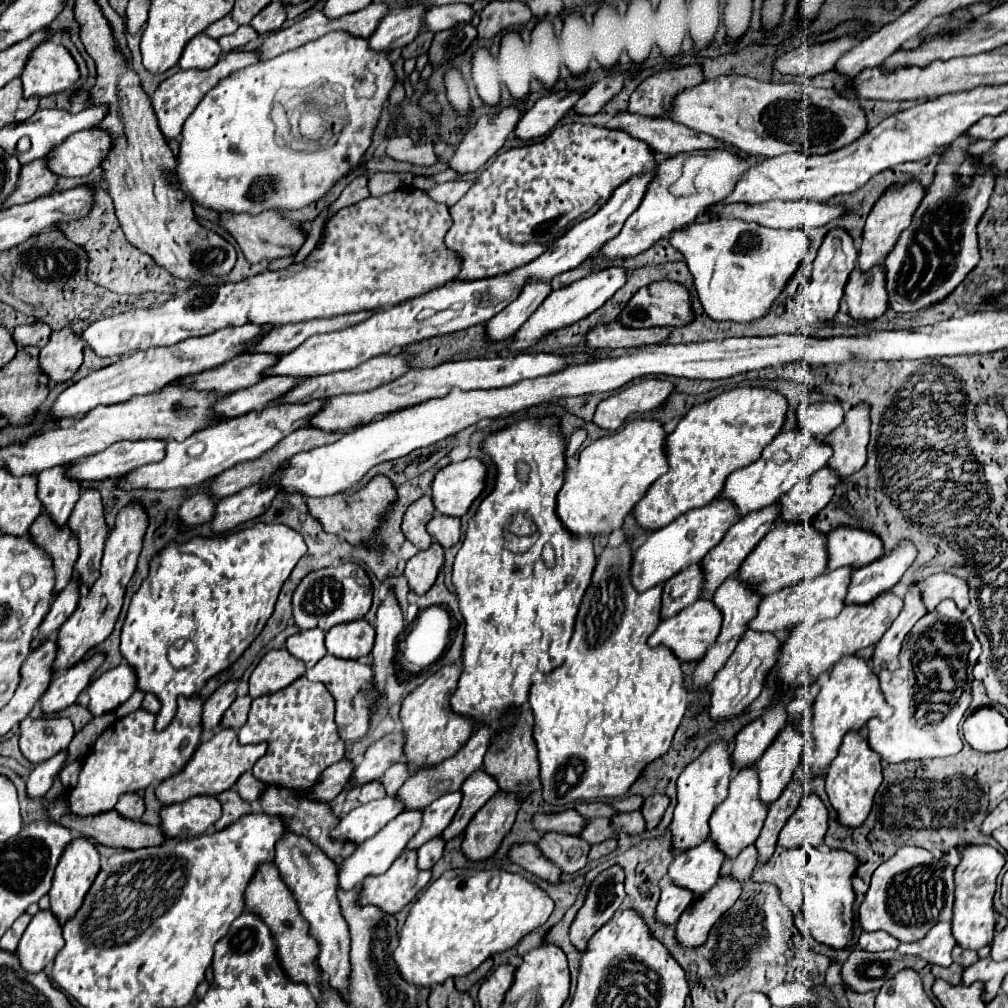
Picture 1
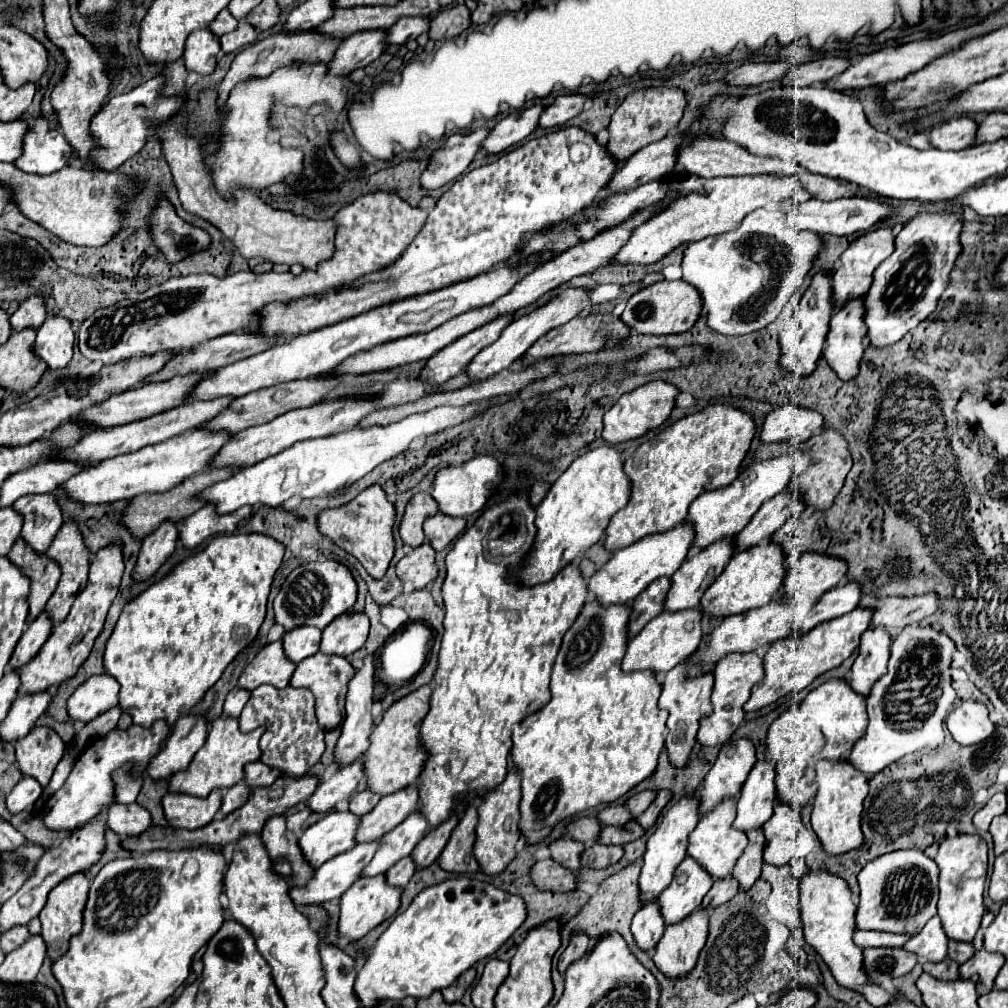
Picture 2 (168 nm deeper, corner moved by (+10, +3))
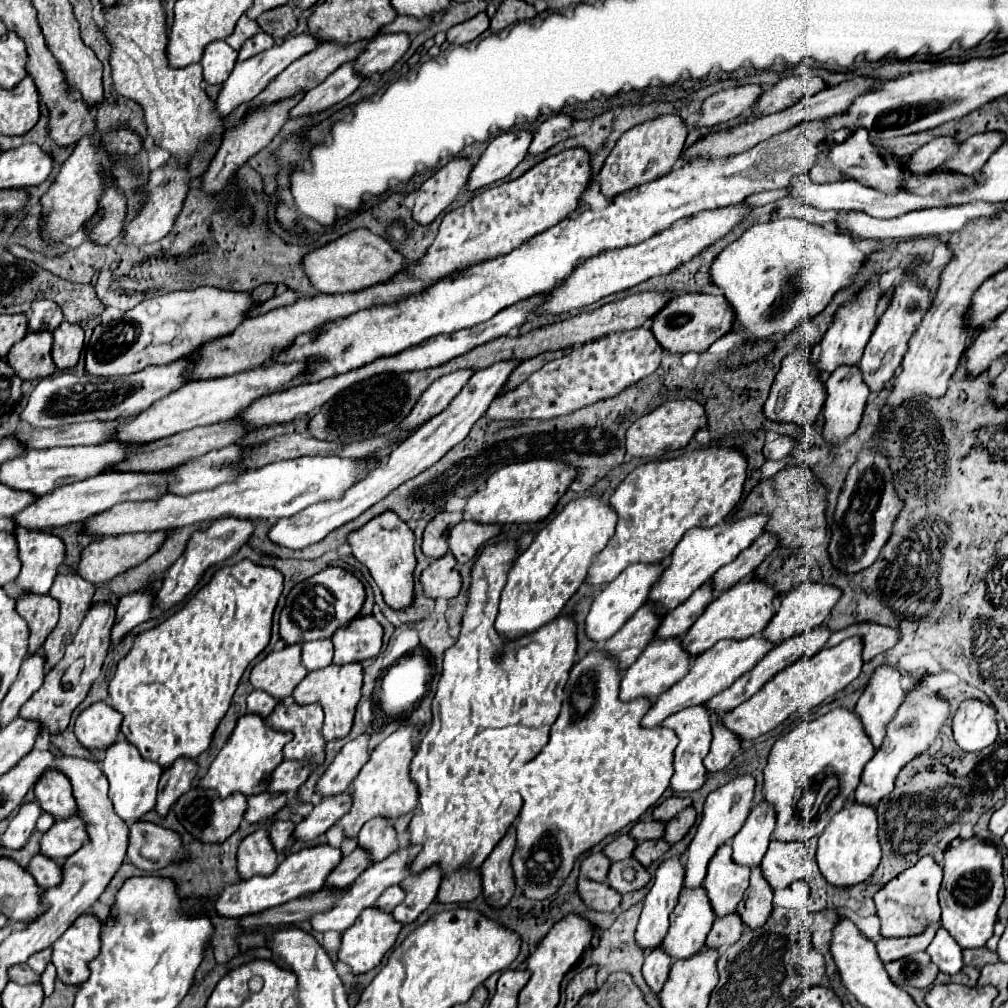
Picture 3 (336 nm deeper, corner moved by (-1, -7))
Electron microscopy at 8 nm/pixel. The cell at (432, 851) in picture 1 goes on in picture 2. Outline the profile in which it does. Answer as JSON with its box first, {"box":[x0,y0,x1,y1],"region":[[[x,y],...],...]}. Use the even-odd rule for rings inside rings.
{"box":[385,858,415,888],"region":[[[405,858],[405,862],[397,862],[397,866],[393,866],[393,870],[389,870],[389,874],[385,874],[385,880],[387,880],[391,886],[403,888],[403,886],[411,880],[413,874],[415,874],[413,860],[411,860],[411,858]]]}

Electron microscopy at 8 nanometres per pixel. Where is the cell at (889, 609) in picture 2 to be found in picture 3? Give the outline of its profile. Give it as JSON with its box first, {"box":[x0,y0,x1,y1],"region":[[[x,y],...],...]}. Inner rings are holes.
{"box":[826,622,900,662],"region":[[[864,622],[864,624],[850,624],[844,630],[838,630],[826,644],[826,648],[840,644],[842,640],[850,636],[862,636],[864,640],[864,662],[872,660],[874,656],[894,648],[900,640],[900,630],[892,626],[882,626],[876,622]]]}

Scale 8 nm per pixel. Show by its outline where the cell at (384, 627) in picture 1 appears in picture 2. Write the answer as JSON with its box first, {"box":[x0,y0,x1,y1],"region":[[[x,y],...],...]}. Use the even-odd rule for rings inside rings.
{"box":[335,656,375,766],"region":[[[373,656],[365,658],[365,664],[361,670],[357,670],[357,674],[353,676],[353,680],[349,682],[349,692],[347,692],[347,718],[341,726],[341,736],[335,744],[335,762],[339,766],[347,766],[355,760],[359,760],[365,750],[369,748],[369,734],[373,730],[373,720],[371,720],[371,706],[373,706],[373,686],[375,686],[375,664],[373,664]]]}

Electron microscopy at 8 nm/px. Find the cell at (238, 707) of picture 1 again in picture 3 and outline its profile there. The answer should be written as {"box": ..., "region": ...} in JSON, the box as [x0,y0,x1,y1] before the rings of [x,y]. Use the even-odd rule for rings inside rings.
{"box":[248,690,278,718],"region":[[[254,690],[254,692],[248,696],[248,712],[250,712],[250,714],[258,714],[258,716],[262,716],[262,718],[266,718],[266,716],[274,710],[276,704],[278,704],[278,700],[272,698],[272,696],[268,696],[268,694],[262,692],[262,690]]]}

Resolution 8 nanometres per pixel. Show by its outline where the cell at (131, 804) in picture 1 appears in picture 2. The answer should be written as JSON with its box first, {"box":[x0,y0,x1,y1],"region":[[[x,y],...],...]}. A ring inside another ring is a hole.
{"box":[107,804,151,838],"region":[[[111,804],[107,812],[107,826],[119,834],[121,838],[129,836],[141,836],[151,826],[151,814],[139,806],[133,804]]]}

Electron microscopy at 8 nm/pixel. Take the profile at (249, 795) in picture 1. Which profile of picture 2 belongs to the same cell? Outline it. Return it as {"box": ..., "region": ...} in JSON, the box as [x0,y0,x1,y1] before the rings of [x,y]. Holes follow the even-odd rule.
{"box":[245,762,281,788],"region":[[[253,762],[245,766],[245,784],[251,788],[271,786],[279,776],[281,772],[277,768],[269,768],[263,762]]]}

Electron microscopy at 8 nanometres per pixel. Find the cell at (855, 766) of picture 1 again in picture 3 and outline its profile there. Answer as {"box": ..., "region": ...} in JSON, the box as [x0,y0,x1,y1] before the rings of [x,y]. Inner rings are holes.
{"box":[818,798,880,886],"region":[[[854,798],[846,800],[844,808],[832,816],[828,826],[818,838],[818,868],[824,874],[824,878],[834,886],[852,886],[858,882],[864,882],[880,864],[880,844],[878,844],[878,820],[876,820],[876,808],[866,804],[856,804]]]}

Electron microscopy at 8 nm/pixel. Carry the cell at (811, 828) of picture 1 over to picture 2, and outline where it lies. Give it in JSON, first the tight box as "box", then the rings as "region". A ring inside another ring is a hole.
{"box":[763,804,815,866],"region":[[[785,804],[775,806],[773,816],[763,826],[763,834],[763,860],[773,866],[785,866],[797,858],[805,858],[815,848],[815,834],[805,830],[799,812]]]}

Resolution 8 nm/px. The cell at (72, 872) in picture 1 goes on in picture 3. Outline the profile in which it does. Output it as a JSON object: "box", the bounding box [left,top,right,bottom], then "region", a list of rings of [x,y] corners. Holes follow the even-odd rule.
{"box":[52,912,100,986],"region":[[[84,912],[52,944],[52,962],[64,984],[78,986],[88,980],[88,960],[100,952],[100,928],[100,918],[94,912]]]}

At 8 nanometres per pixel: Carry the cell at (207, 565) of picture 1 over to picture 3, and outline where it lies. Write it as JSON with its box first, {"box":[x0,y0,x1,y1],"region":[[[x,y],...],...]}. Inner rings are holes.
{"box":[108,560,284,768],"region":[[[250,560],[224,566],[216,570],[210,582],[202,586],[174,616],[134,638],[130,652],[118,662],[108,692],[112,708],[124,716],[122,732],[126,740],[136,744],[142,758],[154,760],[162,768],[168,768],[176,758],[196,758],[208,748],[218,722],[232,702],[234,690],[246,666],[270,642],[272,616],[282,596],[282,586],[284,576],[270,566],[258,566]]]}

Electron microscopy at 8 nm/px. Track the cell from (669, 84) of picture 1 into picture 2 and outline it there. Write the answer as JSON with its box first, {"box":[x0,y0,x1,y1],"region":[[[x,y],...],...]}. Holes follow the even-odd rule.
{"box":[607,88,687,164],"region":[[[643,88],[643,90],[635,90],[631,96],[625,98],[625,102],[615,110],[615,114],[611,118],[609,142],[607,142],[609,156],[615,158],[617,164],[623,164],[635,152],[639,152],[643,146],[665,138],[671,130],[677,128],[677,124],[683,116],[685,104],[687,104],[685,94],[679,88]]]}

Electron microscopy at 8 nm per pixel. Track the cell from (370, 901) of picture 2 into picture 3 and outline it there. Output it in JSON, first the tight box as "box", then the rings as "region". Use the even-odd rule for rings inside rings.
{"box":[338,906,402,974],"region":[[[376,906],[366,908],[358,916],[356,924],[352,928],[344,930],[344,934],[342,934],[342,946],[338,950],[338,958],[342,962],[346,962],[352,968],[354,974],[368,972],[374,966],[378,966],[380,960],[382,960],[382,956],[394,946],[400,928],[402,928],[402,924],[390,912],[380,912],[380,908],[376,908]]]}

